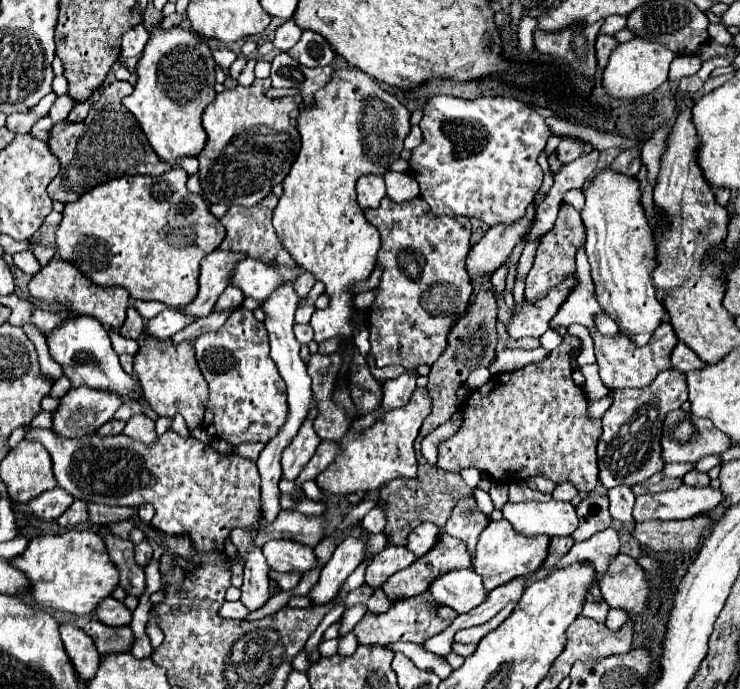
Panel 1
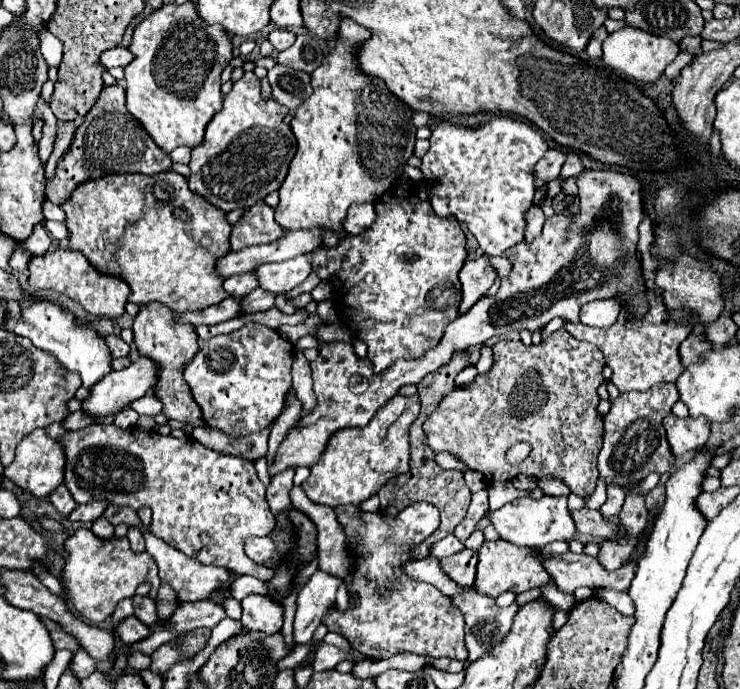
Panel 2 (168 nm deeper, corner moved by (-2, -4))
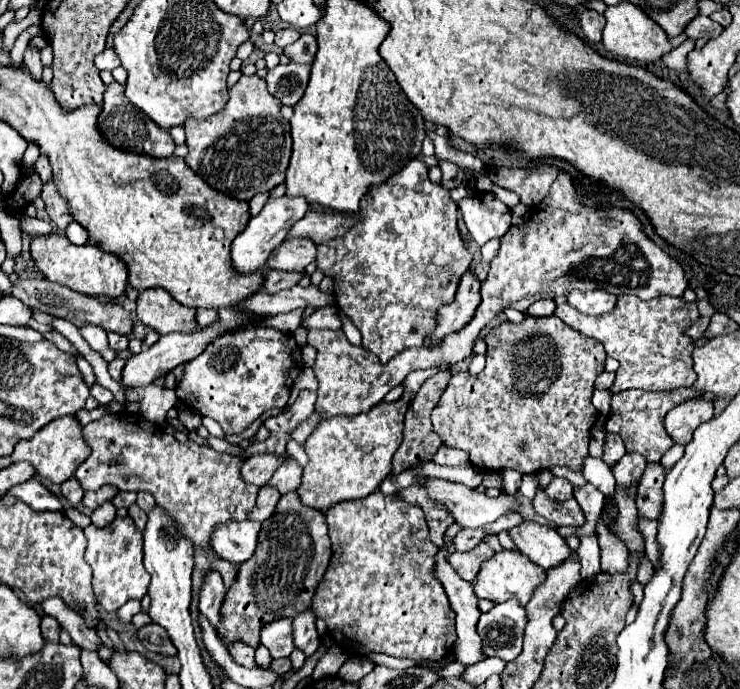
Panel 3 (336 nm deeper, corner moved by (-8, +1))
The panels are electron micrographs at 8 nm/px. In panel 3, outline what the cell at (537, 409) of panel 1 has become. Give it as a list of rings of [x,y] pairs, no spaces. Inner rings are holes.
[[[527,316],[525,322],[521,324],[511,324],[511,322],[505,322],[497,328],[493,328],[487,336],[485,336],[485,342],[487,342],[487,366],[481,374],[477,376],[471,376],[471,374],[453,374],[443,396],[439,398],[437,406],[433,408],[431,412],[431,422],[433,422],[433,430],[441,436],[443,444],[445,446],[451,446],[451,448],[459,448],[459,450],[465,450],[471,458],[471,462],[481,468],[483,472],[499,472],[499,470],[519,470],[523,474],[533,474],[541,468],[551,468],[551,466],[567,466],[569,470],[575,470],[575,472],[581,472],[583,470],[583,460],[589,456],[587,452],[587,446],[589,446],[589,432],[597,420],[597,410],[595,406],[591,404],[591,396],[593,396],[593,390],[595,390],[595,378],[605,370],[605,348],[589,338],[589,336],[583,336],[579,332],[575,332],[573,328],[569,328],[565,322],[557,320],[557,316],[547,316],[547,318],[531,318]],[[519,444],[527,444],[527,450],[521,452],[519,450]]]

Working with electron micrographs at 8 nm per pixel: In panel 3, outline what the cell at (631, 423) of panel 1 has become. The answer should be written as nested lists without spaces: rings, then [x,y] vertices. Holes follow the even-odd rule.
[[[675,388],[669,392],[647,392],[647,390],[617,392],[611,396],[611,412],[607,418],[607,430],[623,438],[627,452],[637,452],[645,456],[647,462],[659,462],[661,456],[675,444],[671,436],[665,432],[665,426],[663,426],[665,414],[671,408],[695,396],[699,396],[699,392],[693,392],[691,388]]]

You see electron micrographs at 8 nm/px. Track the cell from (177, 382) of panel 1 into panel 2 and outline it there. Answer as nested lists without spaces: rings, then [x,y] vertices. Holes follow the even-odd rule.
[[[147,303],[147,305],[139,307],[139,313],[137,313],[131,329],[135,333],[137,351],[141,355],[153,359],[155,363],[159,363],[159,381],[155,385],[155,397],[165,405],[165,411],[163,411],[165,417],[187,423],[191,427],[199,427],[203,423],[201,409],[191,399],[191,391],[189,391],[187,383],[183,381],[183,371],[181,371],[181,367],[185,367],[197,353],[197,333],[195,333],[195,327],[191,327],[187,323],[177,323],[175,317],[177,315],[171,309],[167,309],[165,305]]]

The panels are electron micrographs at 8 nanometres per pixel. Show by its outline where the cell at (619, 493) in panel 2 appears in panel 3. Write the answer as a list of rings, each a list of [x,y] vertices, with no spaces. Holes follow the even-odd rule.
[[[607,436],[607,444],[605,444],[605,454],[603,454],[603,462],[607,466],[613,466],[621,456],[625,454],[625,446],[621,444],[621,440],[617,440],[617,436]]]

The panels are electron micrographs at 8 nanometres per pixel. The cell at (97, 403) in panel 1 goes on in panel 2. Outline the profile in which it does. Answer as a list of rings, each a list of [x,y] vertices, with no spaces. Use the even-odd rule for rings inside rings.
[[[139,357],[129,367],[121,371],[111,371],[103,381],[95,383],[91,389],[91,397],[83,401],[83,411],[103,417],[115,415],[131,401],[149,393],[157,383],[159,371],[151,359]]]

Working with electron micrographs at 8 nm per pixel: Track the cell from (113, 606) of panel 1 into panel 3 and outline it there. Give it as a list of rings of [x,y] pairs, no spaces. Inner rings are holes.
[[[151,622],[151,624],[145,624],[137,630],[137,638],[143,642],[145,648],[149,648],[151,652],[159,652],[159,654],[177,654],[177,650],[173,648],[165,628],[161,628],[159,624]]]

